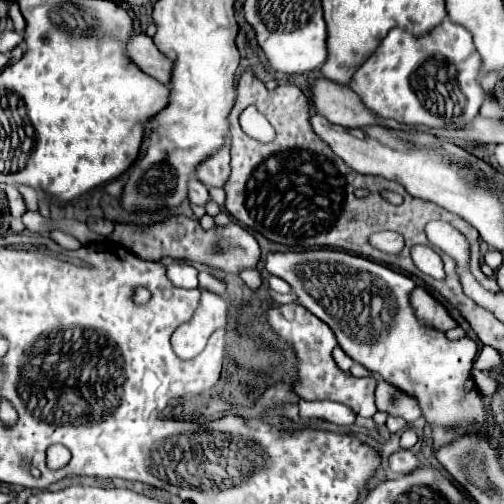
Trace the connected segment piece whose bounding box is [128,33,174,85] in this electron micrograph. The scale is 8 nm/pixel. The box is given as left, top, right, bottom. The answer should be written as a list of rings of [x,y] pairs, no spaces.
[[[144,33],[134,35],[128,41],[128,53],[130,53],[130,59],[134,59],[134,63],[144,73],[148,73],[150,77],[154,77],[156,81],[160,81],[164,85],[170,83],[174,63],[166,55],[162,55],[162,51],[158,51],[158,47],[154,45],[154,41],[148,35],[144,35]]]

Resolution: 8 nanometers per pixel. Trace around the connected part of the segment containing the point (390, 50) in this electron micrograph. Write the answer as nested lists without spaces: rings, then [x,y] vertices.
[[[442,23],[432,29],[424,37],[412,37],[402,29],[392,29],[384,41],[380,43],[376,55],[372,55],[356,73],[354,81],[348,85],[362,103],[376,111],[382,119],[394,119],[406,125],[424,125],[430,129],[446,129],[446,127],[466,127],[478,115],[478,109],[484,101],[484,91],[478,83],[478,75],[482,69],[482,57],[478,55],[472,35],[456,23]]]

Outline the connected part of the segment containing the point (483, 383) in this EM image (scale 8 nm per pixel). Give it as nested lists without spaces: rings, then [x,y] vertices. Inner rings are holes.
[[[474,369],[472,375],[474,375],[474,381],[476,381],[476,385],[480,387],[480,391],[482,391],[482,395],[484,395],[486,399],[492,399],[492,397],[498,395],[500,385],[498,385],[498,381],[496,381],[492,375],[488,375],[488,373],[484,373],[484,371],[478,371],[478,369]]]

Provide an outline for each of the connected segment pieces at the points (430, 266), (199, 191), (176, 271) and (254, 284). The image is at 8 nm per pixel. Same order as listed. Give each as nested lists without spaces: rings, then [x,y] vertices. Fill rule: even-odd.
[[[414,245],[414,247],[412,247],[412,261],[414,261],[414,265],[416,265],[422,273],[426,273],[426,275],[430,275],[430,277],[434,277],[434,279],[444,279],[442,259],[440,259],[440,255],[438,255],[436,251],[432,251],[430,247],[426,247],[426,245]]]
[[[190,179],[190,183],[188,183],[188,199],[194,205],[204,205],[210,199],[210,195],[208,195],[208,189],[198,179]]]
[[[176,261],[172,265],[168,265],[168,277],[172,279],[172,283],[176,287],[184,287],[184,289],[192,289],[192,287],[198,287],[198,279],[196,279],[198,271],[184,263],[184,261]]]
[[[246,269],[246,271],[242,271],[242,273],[240,273],[240,277],[242,277],[242,281],[244,281],[250,289],[258,289],[258,287],[260,287],[260,283],[262,283],[260,273],[258,273],[256,269]]]

